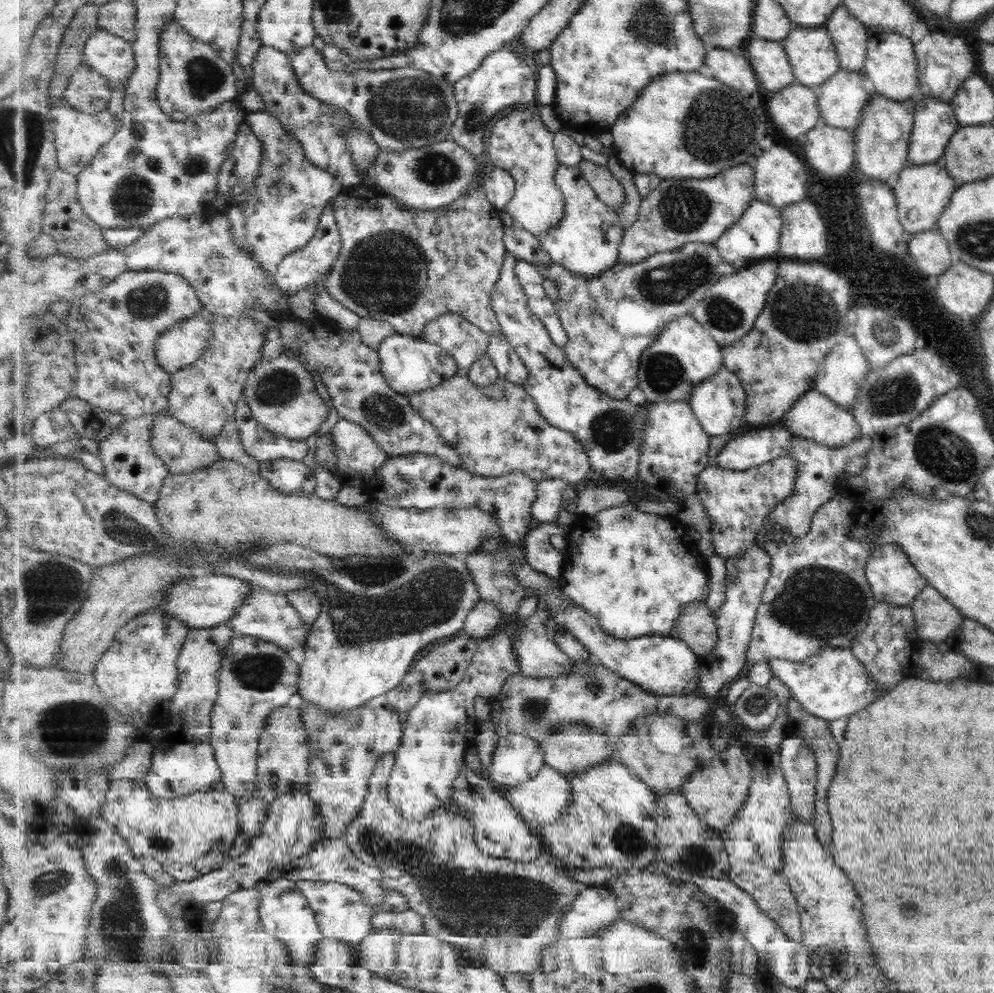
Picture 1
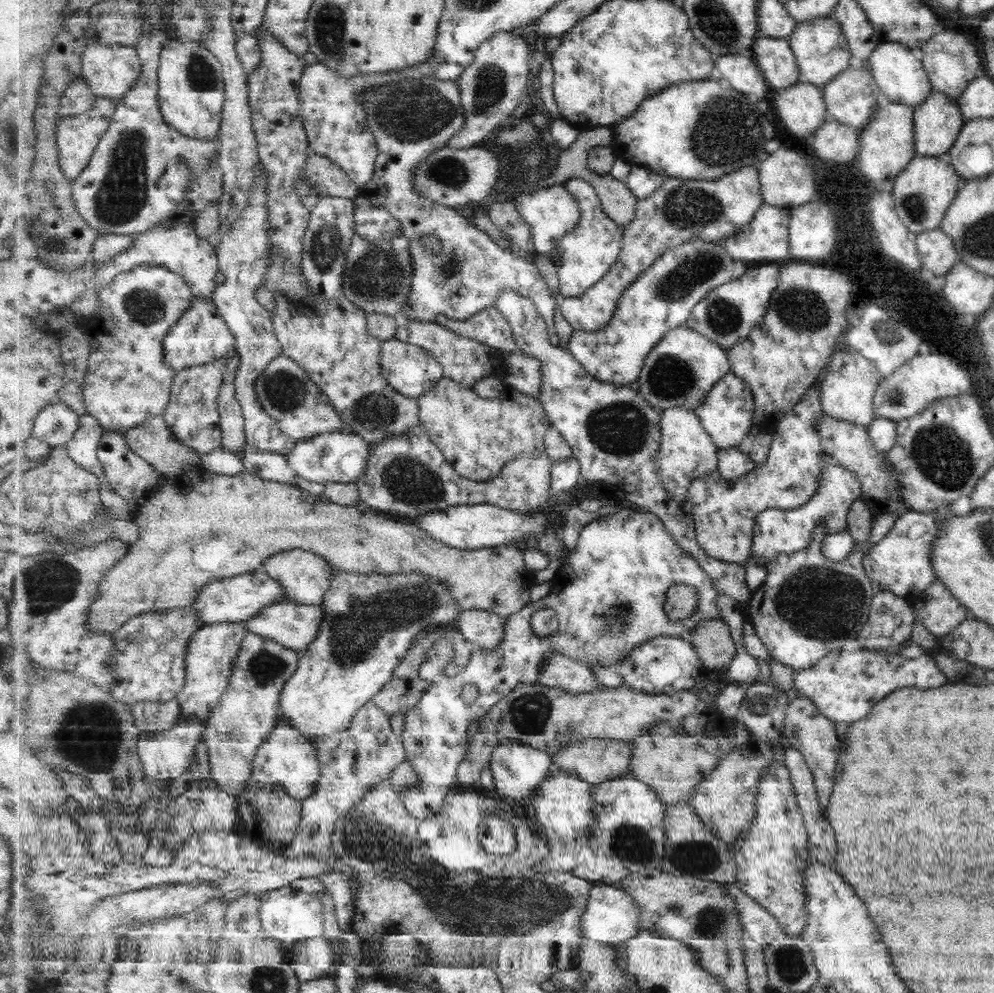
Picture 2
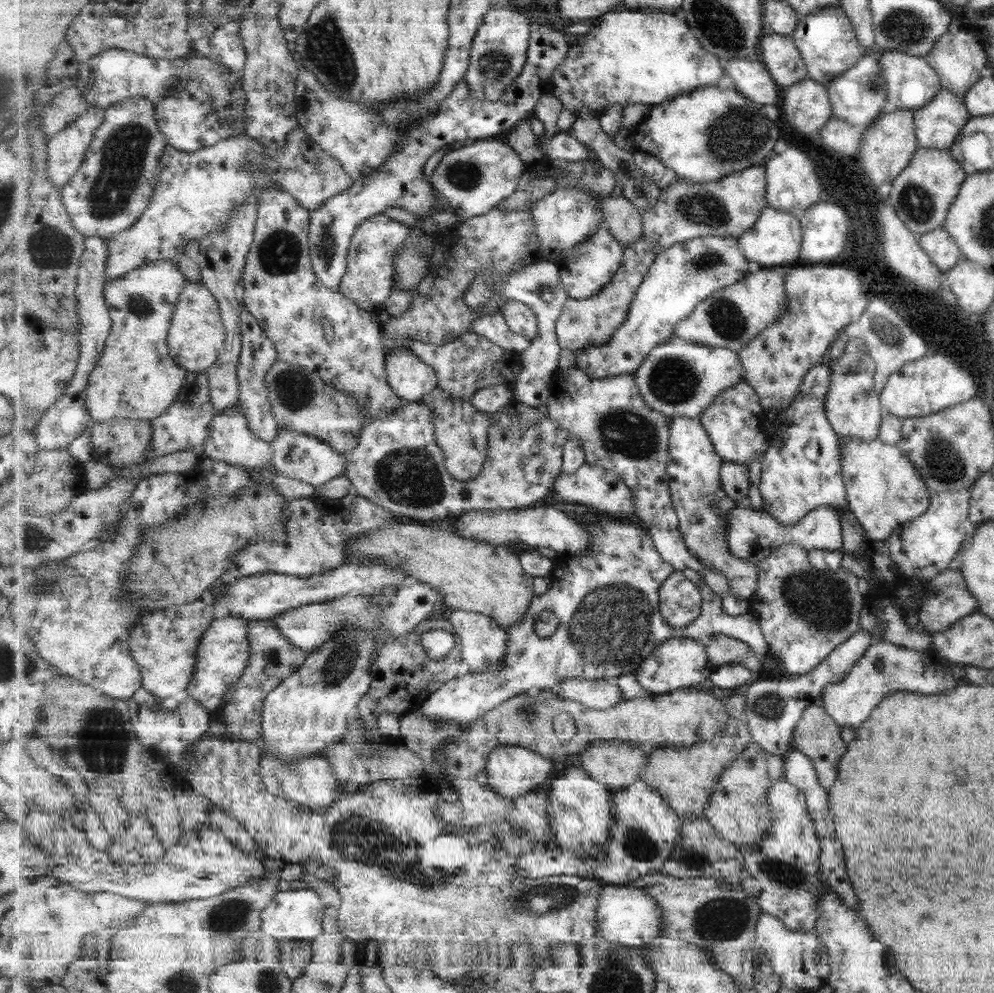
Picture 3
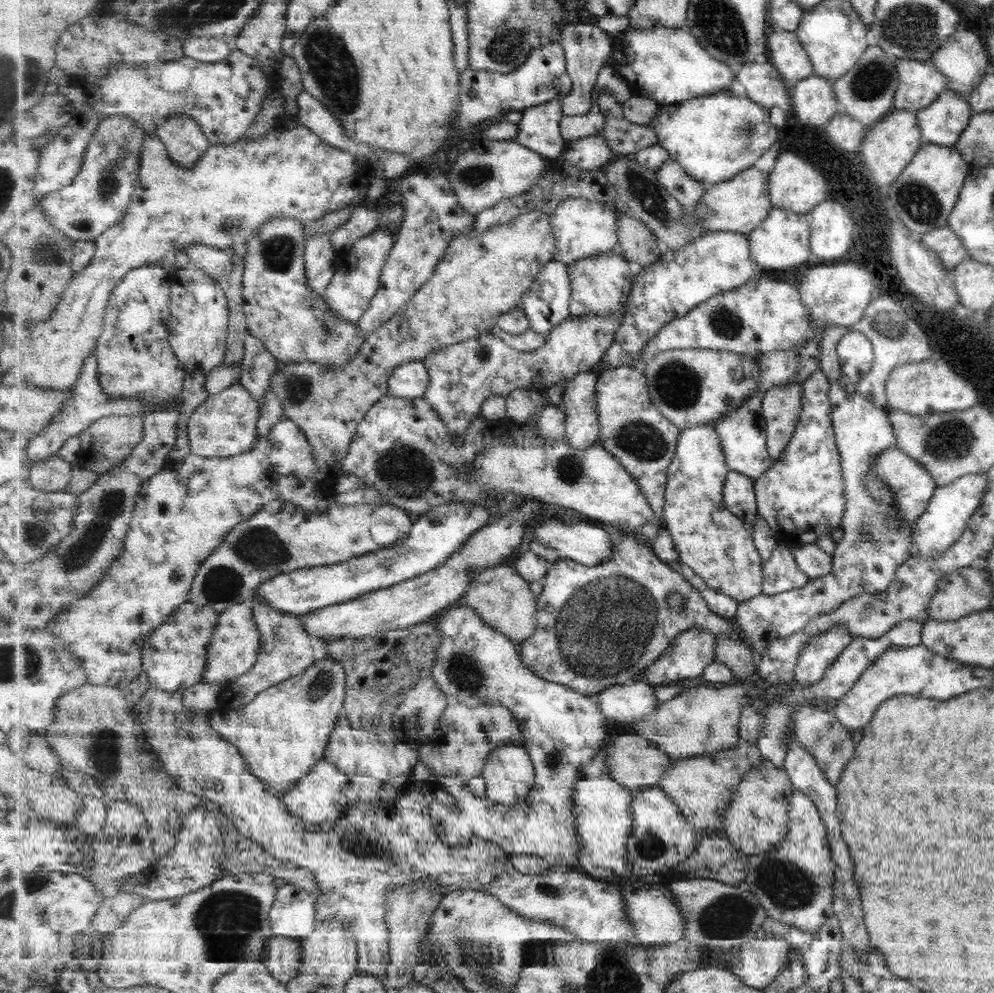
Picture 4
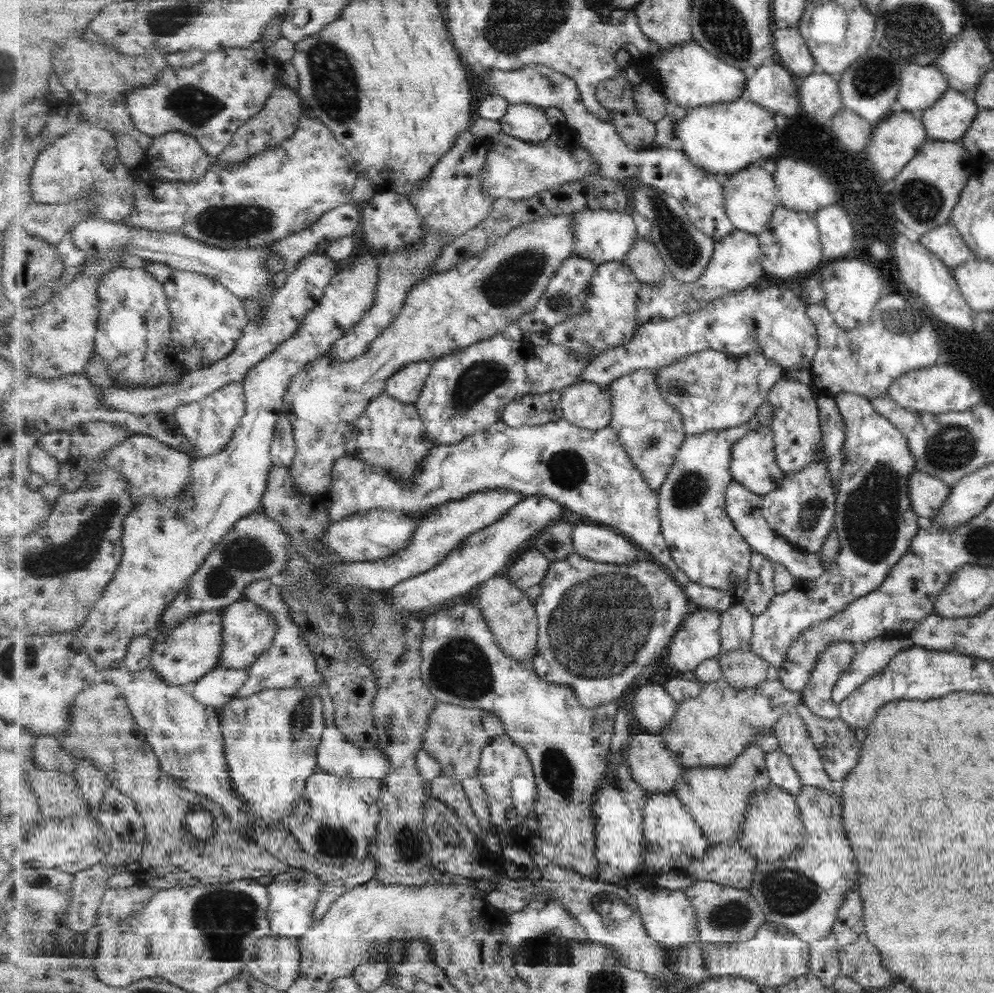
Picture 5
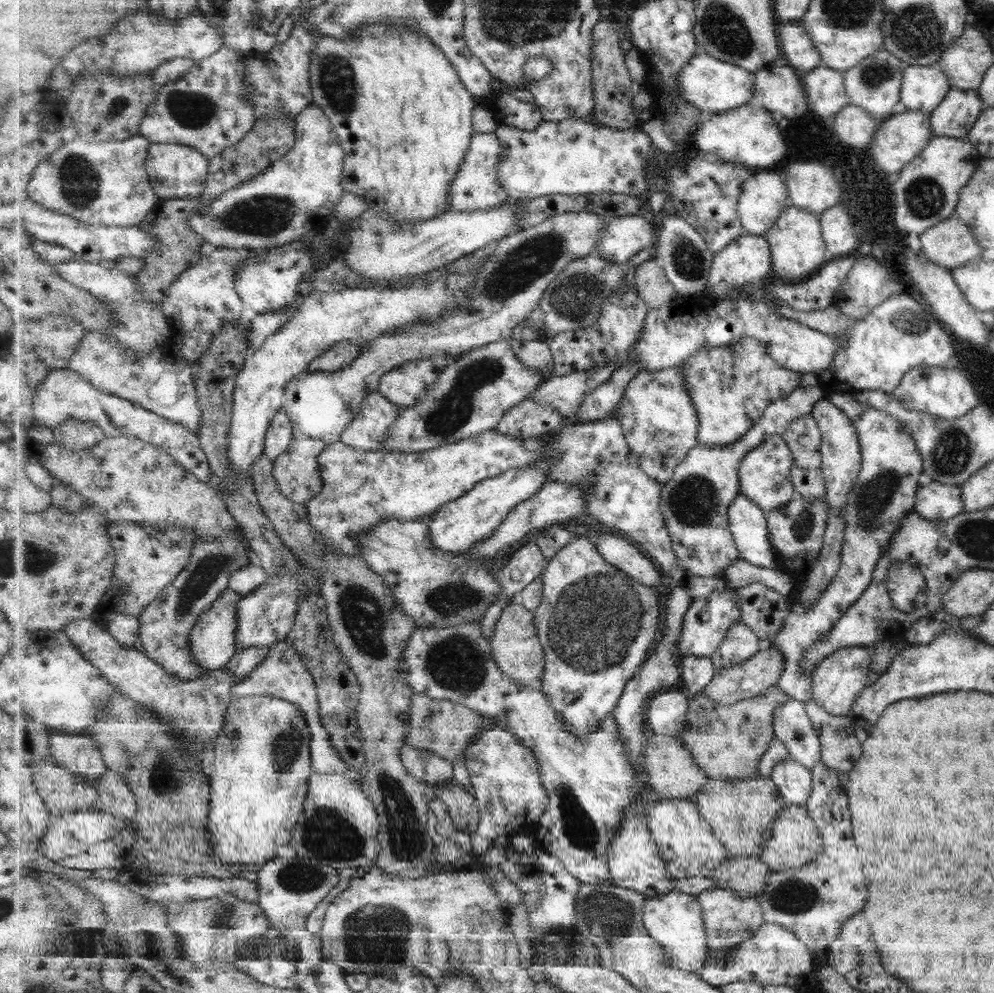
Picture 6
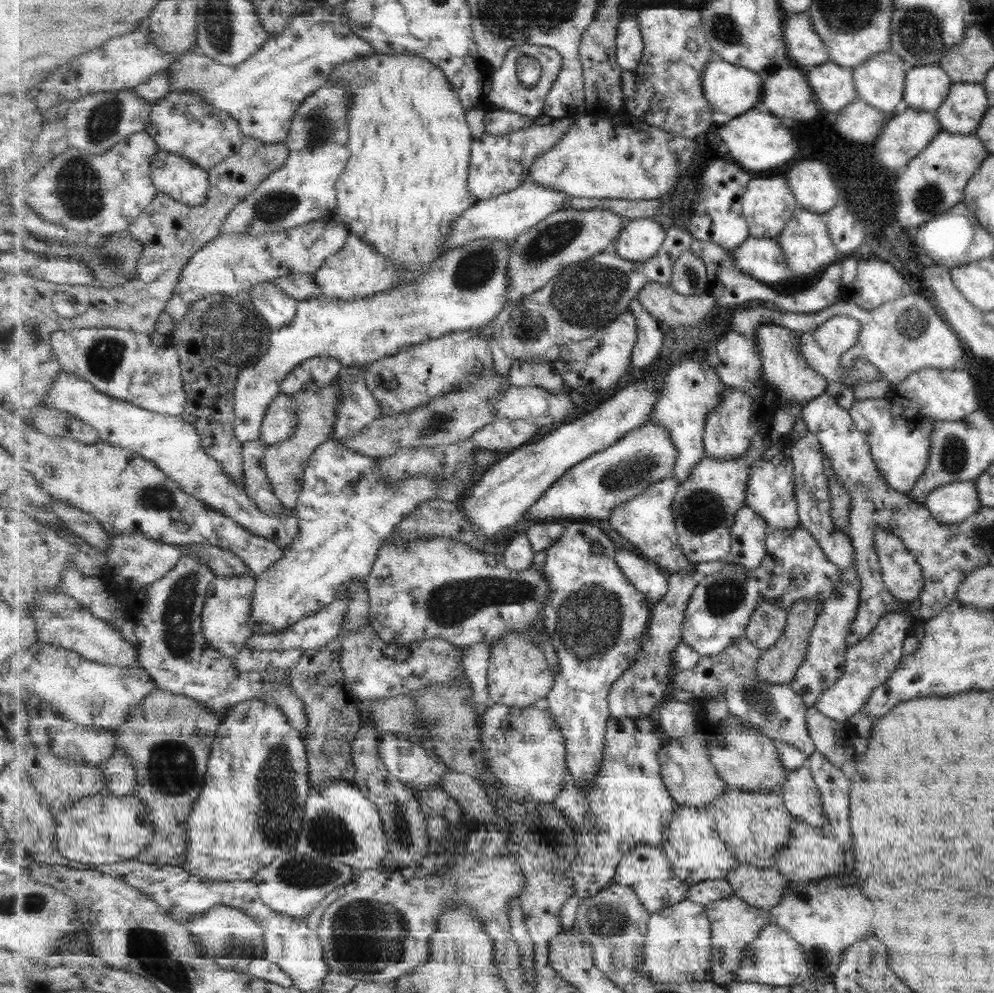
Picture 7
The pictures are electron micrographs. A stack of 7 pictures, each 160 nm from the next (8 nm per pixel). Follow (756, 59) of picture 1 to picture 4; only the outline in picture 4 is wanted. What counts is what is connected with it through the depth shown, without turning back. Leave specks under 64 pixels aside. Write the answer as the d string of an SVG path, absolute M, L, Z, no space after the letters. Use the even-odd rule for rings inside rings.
M777 30L770 32L769 48L769 61L790 84L813 75L804 46L795 33Z

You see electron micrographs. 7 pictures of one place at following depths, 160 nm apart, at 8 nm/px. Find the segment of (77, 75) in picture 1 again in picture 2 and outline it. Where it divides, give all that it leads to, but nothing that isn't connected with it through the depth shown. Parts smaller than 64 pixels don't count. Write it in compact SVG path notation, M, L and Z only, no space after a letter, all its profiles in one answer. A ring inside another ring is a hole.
M81 75L65 90L57 116L77 116L85 111L92 113L98 102L99 98L92 91L87 79Z

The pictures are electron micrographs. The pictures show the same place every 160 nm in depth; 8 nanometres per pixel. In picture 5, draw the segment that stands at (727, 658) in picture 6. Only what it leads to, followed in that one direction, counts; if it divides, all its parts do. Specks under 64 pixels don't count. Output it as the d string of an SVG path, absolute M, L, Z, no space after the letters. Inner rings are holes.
M741 602L734 604L720 617L722 625L722 652L749 650L754 633L754 615Z

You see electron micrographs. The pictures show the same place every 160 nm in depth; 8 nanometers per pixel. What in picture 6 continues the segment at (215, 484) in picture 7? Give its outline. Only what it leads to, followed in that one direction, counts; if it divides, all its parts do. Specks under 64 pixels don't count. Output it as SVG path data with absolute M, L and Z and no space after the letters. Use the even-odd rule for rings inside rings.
M69 368L51 370L38 388L34 398L33 412L35 426L42 424L54 430L57 425L75 419L98 425L104 430L107 437L137 437L145 442L151 442L167 454L171 454L177 462L181 463L181 466L197 476L201 482L214 484L214 475L208 455L202 449L200 438L193 431L160 414L147 410L136 402L119 398L117 395L109 394L108 391L102 391L75 370Z

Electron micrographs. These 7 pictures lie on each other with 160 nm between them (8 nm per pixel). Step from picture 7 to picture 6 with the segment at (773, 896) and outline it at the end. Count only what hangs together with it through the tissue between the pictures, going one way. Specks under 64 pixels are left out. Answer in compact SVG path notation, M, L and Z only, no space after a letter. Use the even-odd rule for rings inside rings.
M728 856L716 869L709 873L719 887L736 890L749 897L759 897L764 892L773 872L758 857Z

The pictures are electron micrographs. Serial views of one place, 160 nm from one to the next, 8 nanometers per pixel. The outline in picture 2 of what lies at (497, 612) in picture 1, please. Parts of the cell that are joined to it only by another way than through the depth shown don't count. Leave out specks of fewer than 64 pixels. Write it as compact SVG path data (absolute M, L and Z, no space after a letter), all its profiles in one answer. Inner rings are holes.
M485 610L463 611L456 627L477 648L496 649L504 639L505 618Z

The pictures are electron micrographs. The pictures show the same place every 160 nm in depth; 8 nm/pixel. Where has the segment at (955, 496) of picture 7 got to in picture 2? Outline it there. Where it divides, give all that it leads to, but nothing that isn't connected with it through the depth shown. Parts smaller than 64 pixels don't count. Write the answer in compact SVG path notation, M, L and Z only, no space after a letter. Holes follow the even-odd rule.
M823 413L816 422L816 433L819 435L820 445L823 447L824 454L832 456L843 468L847 468L849 473L857 475L859 489L861 493L858 496L868 508L875 514L901 514L906 512L903 502L899 502L899 490L889 474L890 466L882 457L883 453L878 453L871 444L866 427L859 426L856 423L845 422L839 418L833 418Z

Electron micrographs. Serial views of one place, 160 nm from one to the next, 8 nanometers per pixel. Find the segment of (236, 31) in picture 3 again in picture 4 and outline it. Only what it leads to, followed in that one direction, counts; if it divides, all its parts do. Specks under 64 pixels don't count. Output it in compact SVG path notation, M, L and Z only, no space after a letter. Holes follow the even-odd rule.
M195 37L184 41L185 57L200 59L201 62L225 62L233 47L222 38Z

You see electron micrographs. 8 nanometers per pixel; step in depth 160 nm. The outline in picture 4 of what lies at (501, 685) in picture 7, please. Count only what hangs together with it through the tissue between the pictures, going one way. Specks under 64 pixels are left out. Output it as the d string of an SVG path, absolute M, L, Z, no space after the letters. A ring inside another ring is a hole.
M498 564L474 570L470 589L462 602L473 608L489 626L508 635L517 646L521 646L535 634L537 628L537 595L532 591L532 583L516 567Z

